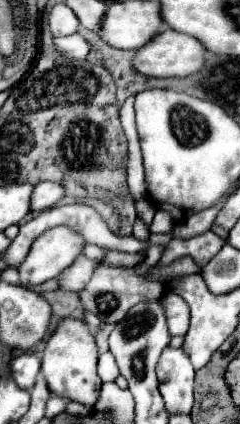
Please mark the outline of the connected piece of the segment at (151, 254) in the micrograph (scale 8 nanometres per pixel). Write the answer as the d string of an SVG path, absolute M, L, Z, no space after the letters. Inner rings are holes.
M153 245L150 246L146 251L146 258L144 259L144 264L137 267L139 272L146 272L158 262L161 254L164 250L164 246Z

